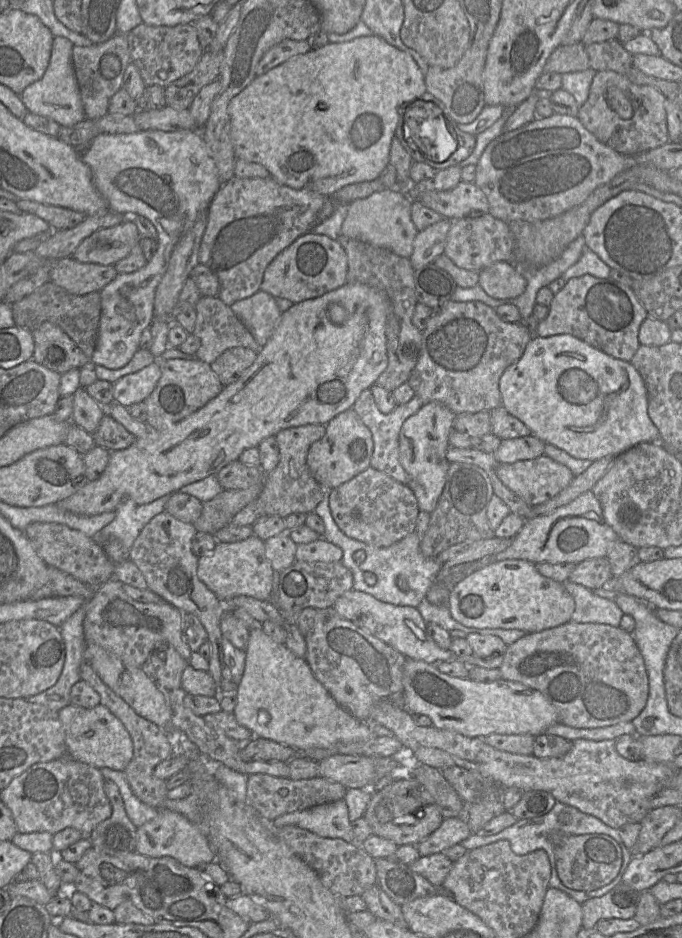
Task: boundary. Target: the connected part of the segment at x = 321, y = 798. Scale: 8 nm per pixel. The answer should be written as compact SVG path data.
M258 773L248 776L247 803L254 811L273 822L274 819L288 813L302 811L313 806L331 803L343 799L347 788L341 783L318 776L310 779L292 780Z

